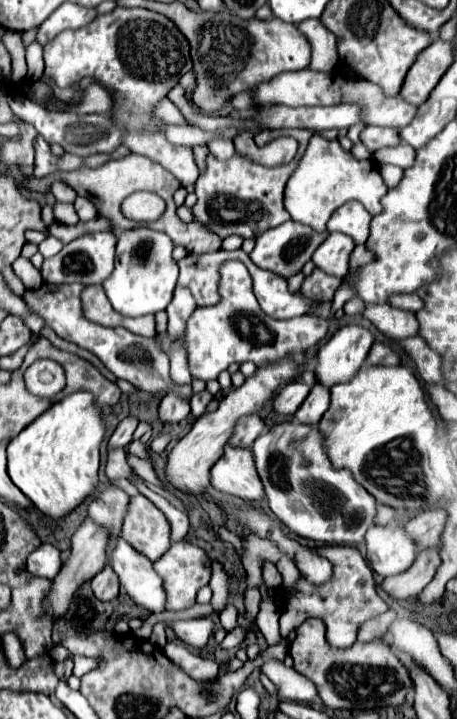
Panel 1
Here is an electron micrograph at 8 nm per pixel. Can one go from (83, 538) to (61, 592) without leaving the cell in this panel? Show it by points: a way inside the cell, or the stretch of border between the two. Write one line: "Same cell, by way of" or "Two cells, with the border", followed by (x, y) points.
Same cell, by way of (75, 565)

